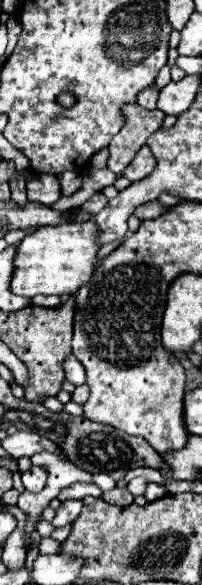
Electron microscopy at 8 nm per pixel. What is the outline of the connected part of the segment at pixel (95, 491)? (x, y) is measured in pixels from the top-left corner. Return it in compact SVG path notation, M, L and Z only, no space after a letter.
M73 484L65 490L61 490L61 494L57 496L59 502L65 502L65 500L83 500L85 496L93 496L93 498L99 498L103 492L97 484Z

